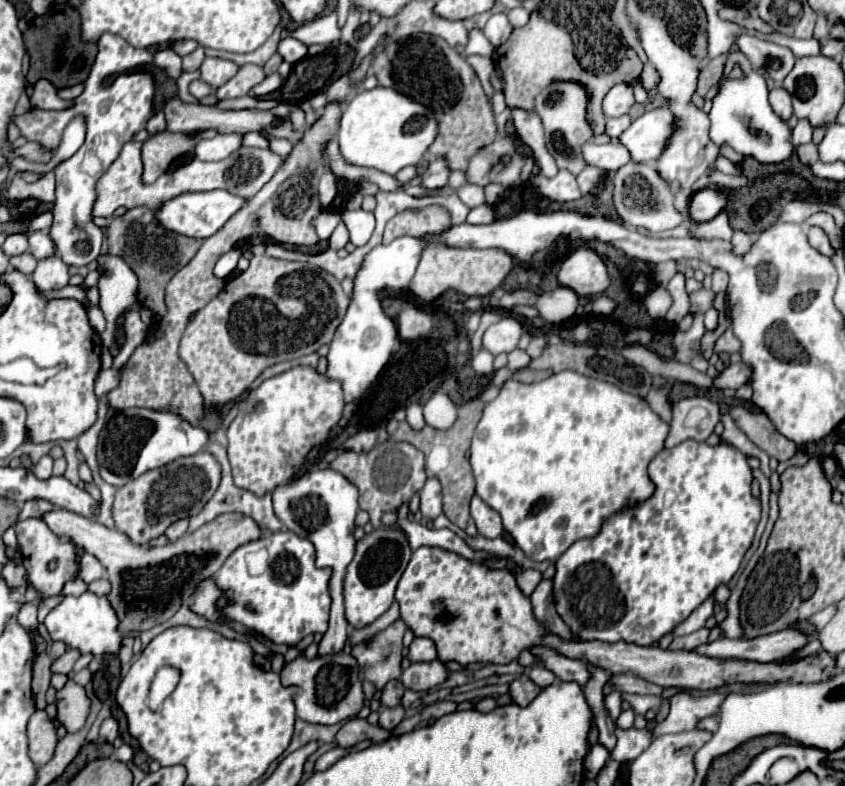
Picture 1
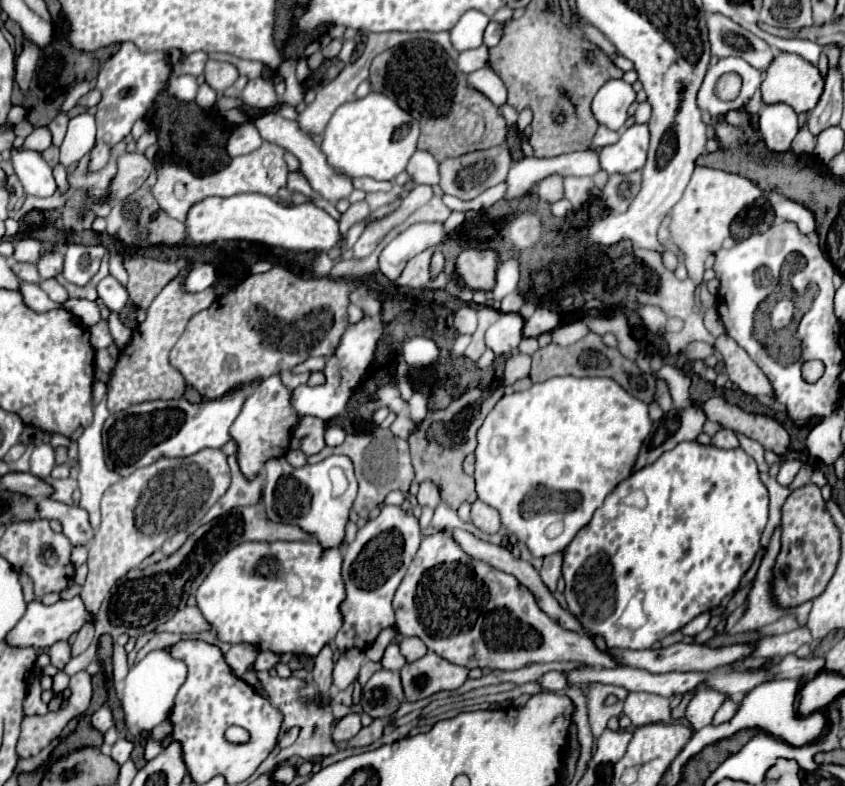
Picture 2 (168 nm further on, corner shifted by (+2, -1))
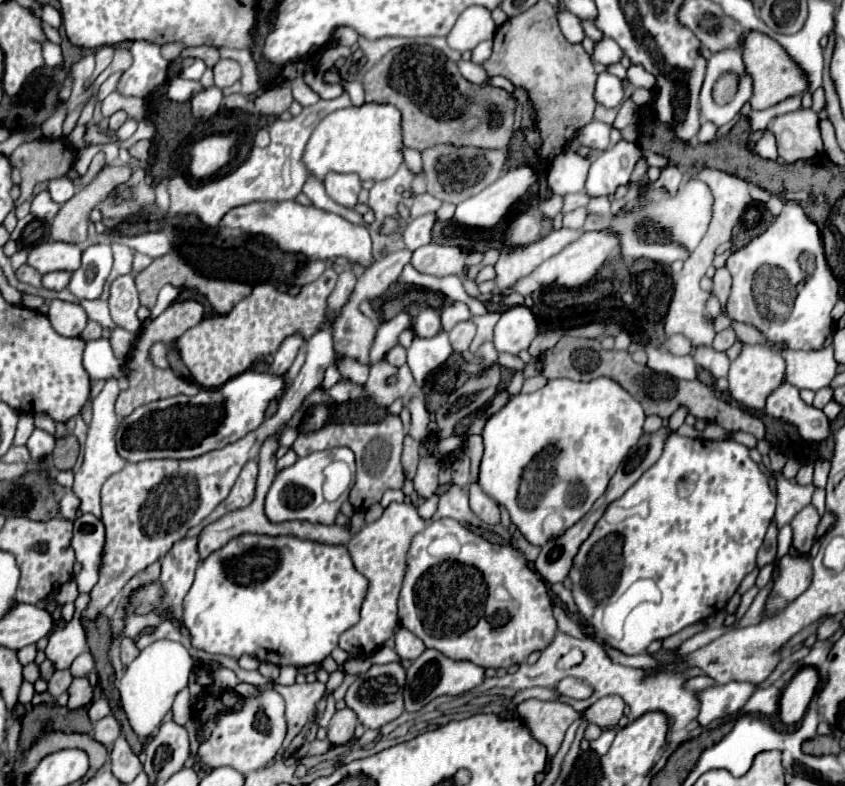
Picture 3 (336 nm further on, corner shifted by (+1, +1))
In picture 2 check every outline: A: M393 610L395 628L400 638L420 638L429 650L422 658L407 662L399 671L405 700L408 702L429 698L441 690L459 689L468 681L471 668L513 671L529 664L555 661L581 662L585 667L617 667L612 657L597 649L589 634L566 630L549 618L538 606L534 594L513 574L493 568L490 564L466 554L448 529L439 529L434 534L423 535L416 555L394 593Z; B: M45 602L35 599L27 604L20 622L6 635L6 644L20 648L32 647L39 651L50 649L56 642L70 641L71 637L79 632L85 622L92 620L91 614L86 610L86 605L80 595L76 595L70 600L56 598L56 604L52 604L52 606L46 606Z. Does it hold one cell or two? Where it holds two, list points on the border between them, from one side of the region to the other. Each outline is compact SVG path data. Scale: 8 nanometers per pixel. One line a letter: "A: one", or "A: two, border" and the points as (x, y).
A: two, border (429, 651), (435, 651), (447, 661), (465, 665), (469, 669)
B: one

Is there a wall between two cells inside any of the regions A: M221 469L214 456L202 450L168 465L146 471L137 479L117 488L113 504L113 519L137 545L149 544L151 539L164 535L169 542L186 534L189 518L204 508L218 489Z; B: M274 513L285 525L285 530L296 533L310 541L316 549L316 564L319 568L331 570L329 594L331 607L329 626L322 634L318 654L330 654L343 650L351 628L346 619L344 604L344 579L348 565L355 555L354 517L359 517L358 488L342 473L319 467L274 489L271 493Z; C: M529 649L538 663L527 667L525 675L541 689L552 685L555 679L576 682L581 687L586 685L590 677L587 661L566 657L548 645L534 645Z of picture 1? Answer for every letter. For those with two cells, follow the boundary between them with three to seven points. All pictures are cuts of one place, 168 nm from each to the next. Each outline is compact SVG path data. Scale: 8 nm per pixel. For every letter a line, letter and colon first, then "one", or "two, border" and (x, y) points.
A: two, border (187, 519), (183, 517), (174, 520), (163, 533)
B: one
C: two, border (538, 663), (545, 666), (556, 678)

